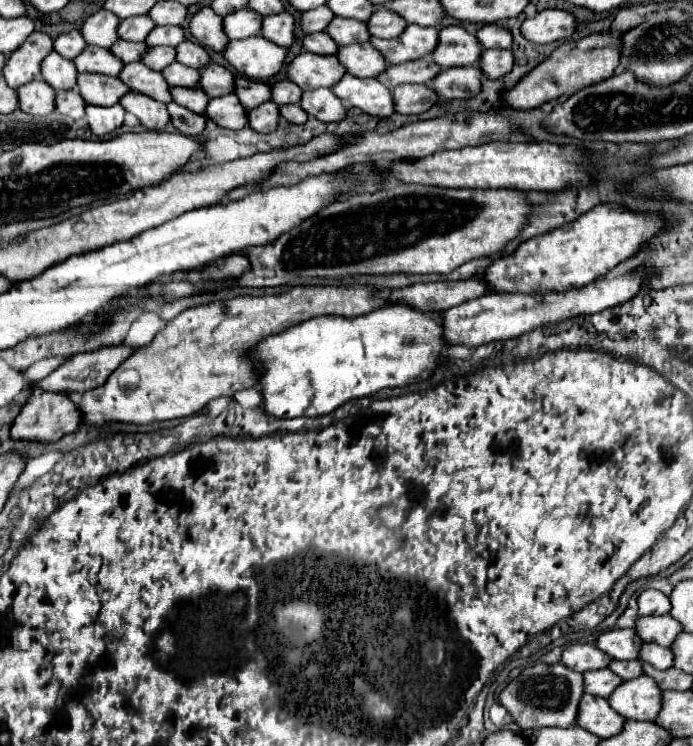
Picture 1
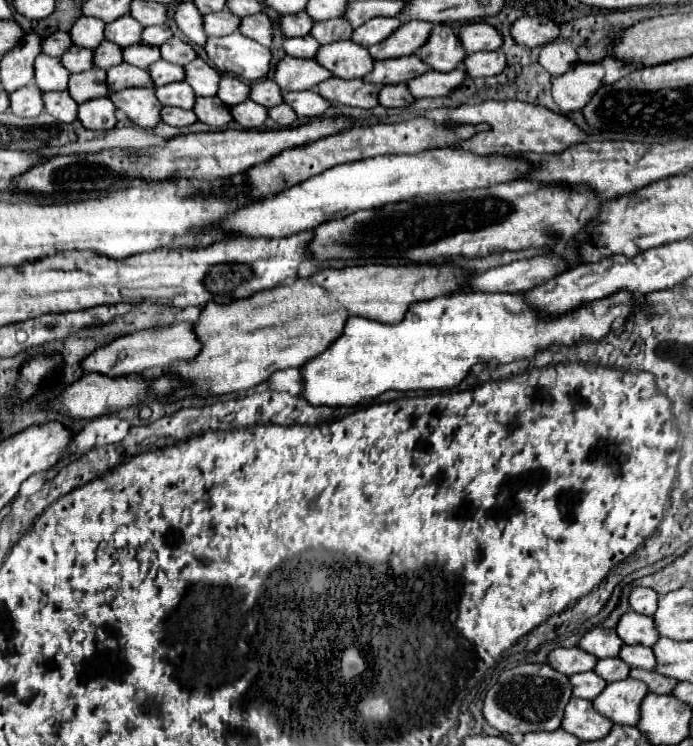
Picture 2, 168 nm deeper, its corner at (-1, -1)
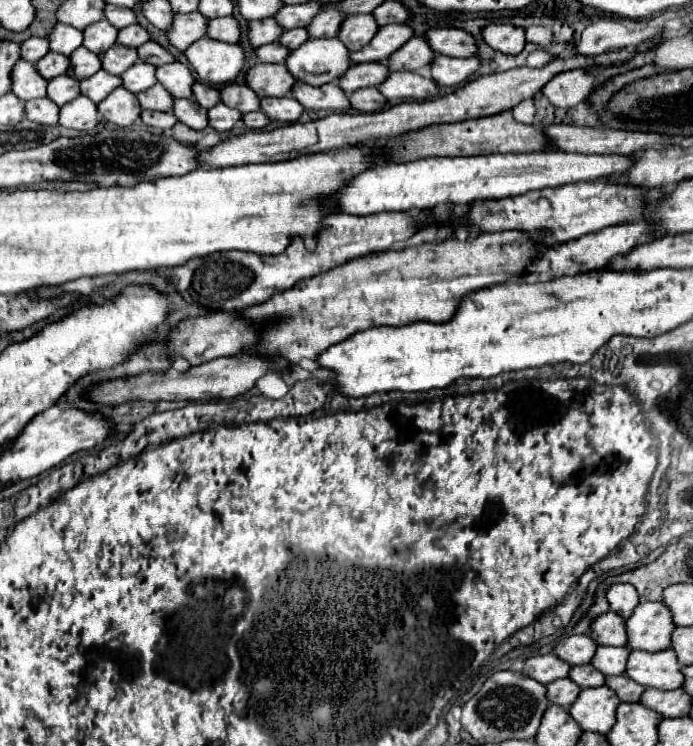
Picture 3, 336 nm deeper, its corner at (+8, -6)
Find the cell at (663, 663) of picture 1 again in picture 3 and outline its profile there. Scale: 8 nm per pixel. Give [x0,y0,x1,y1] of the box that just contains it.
[592,647,630,675]

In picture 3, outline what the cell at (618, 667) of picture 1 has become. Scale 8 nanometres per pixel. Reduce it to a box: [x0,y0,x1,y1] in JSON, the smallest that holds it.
[568,665,606,689]

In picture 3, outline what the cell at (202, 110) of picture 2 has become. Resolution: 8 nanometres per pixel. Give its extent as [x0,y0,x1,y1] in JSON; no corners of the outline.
[172,99,208,131]

